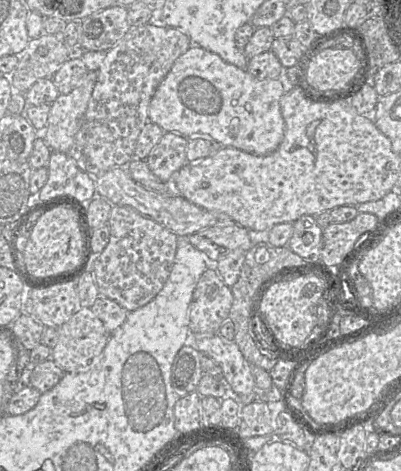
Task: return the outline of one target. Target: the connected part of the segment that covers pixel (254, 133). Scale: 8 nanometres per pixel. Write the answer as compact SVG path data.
M192 45L174 62L158 85L148 108L148 121L159 125L164 132L184 137L205 134L223 147L234 147L256 155L274 152L284 139L285 121L280 109L284 88L279 79L257 79L247 70L225 62L217 54Z

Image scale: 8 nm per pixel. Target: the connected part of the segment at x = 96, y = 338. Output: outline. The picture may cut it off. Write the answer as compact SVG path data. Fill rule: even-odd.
M82 307L58 328L58 341L52 349L51 359L64 371L75 372L87 366L105 348L110 332L89 307Z

